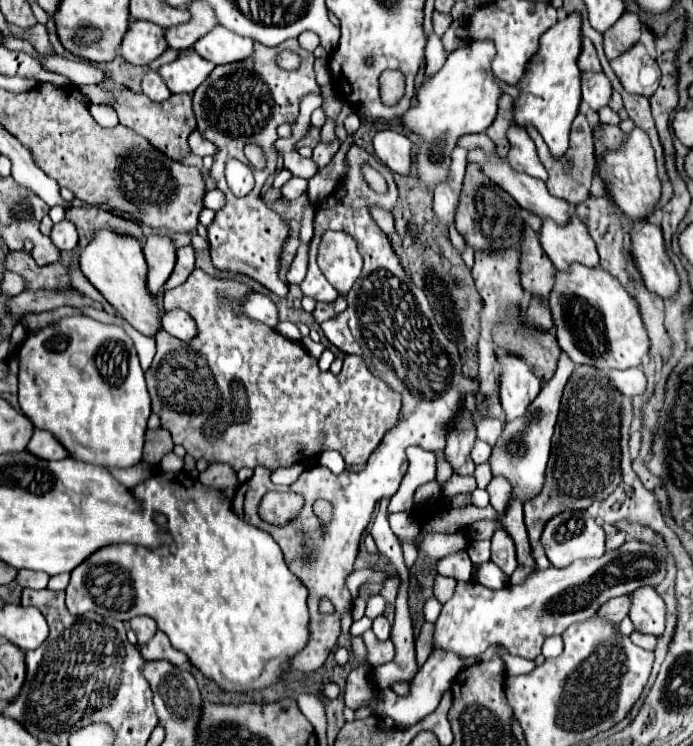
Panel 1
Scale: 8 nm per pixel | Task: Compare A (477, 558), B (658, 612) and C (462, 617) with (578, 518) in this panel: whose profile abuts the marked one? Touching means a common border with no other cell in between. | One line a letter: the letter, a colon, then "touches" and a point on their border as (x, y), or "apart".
A: apart
B: apart
C: touches (578, 560)

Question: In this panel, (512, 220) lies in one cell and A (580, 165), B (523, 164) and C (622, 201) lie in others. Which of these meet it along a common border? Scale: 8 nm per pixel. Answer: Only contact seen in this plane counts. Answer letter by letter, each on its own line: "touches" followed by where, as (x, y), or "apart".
A: apart
B: apart
C: apart

